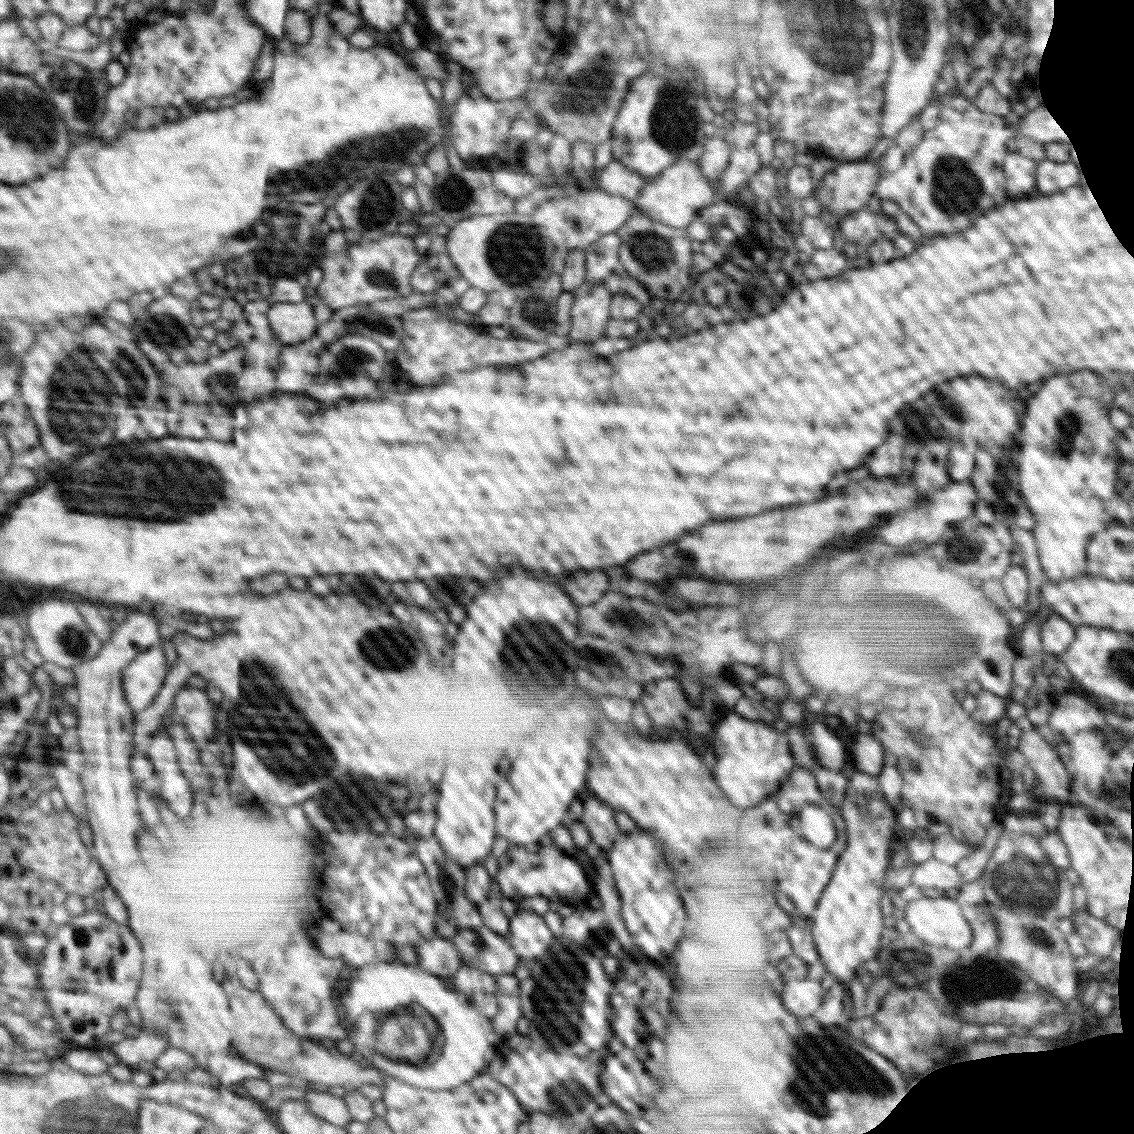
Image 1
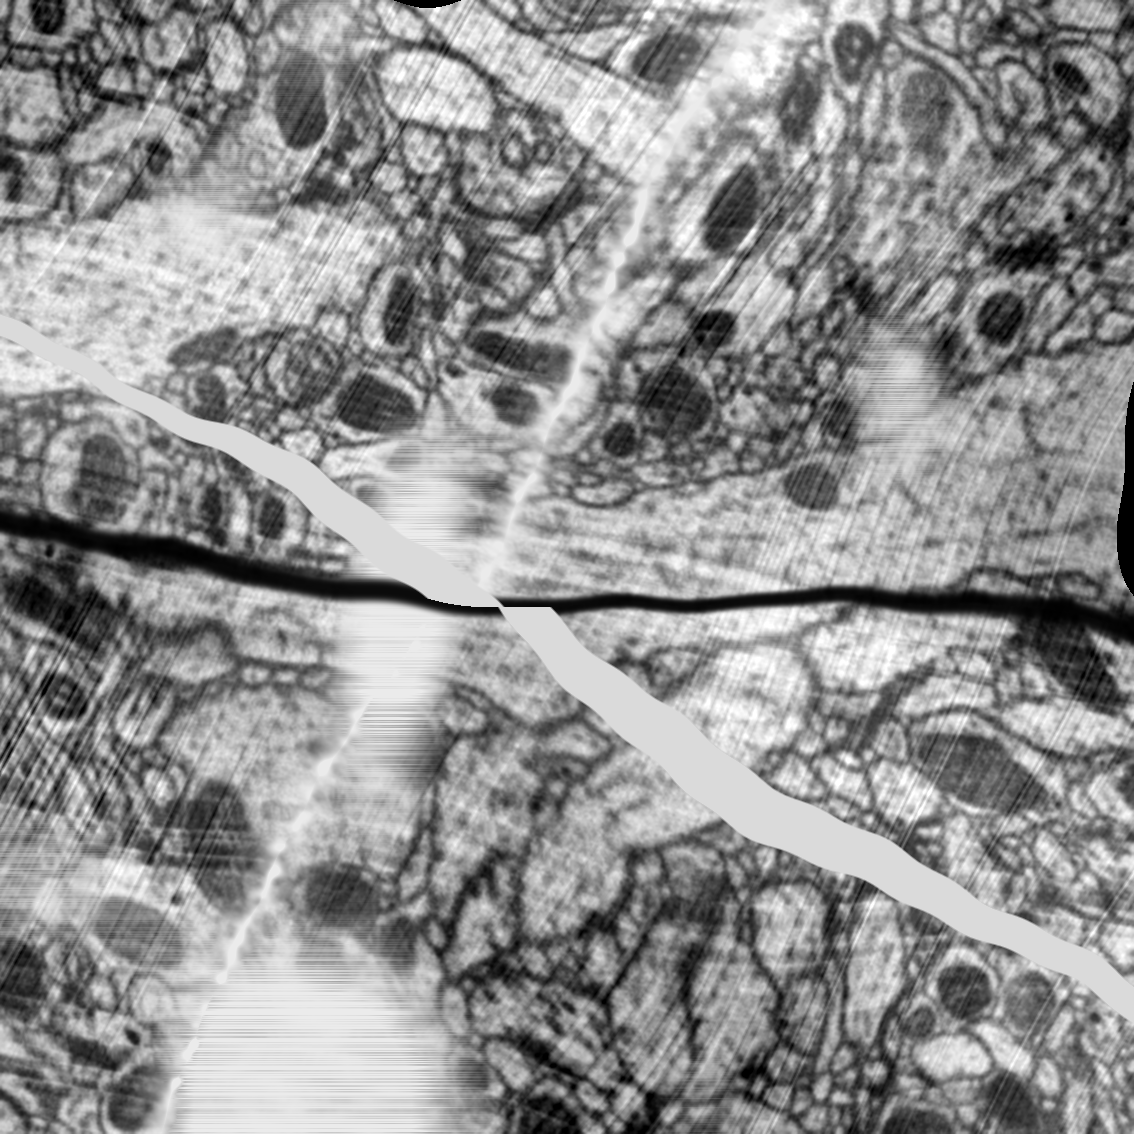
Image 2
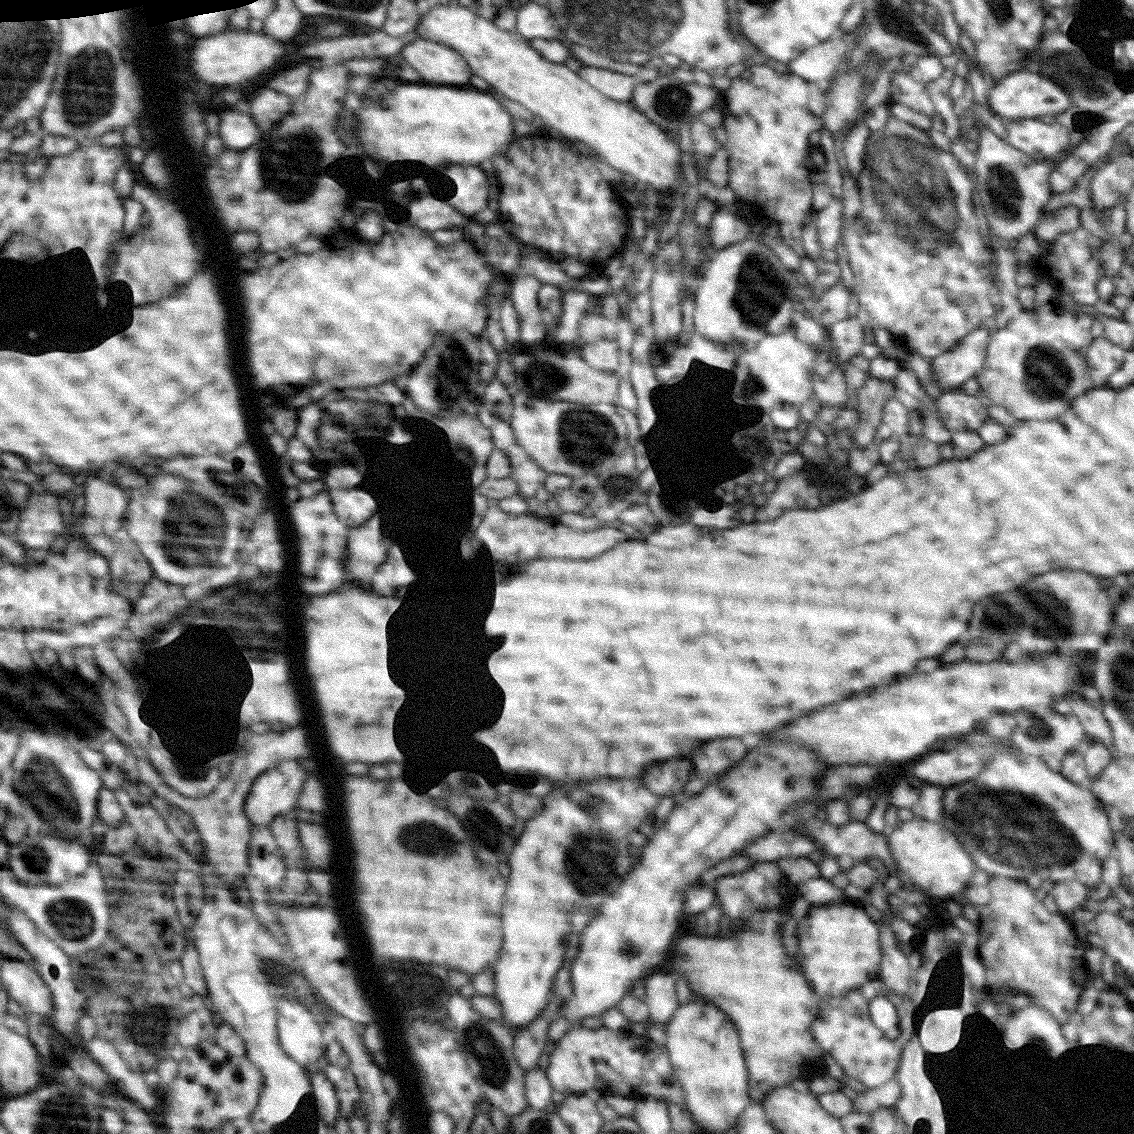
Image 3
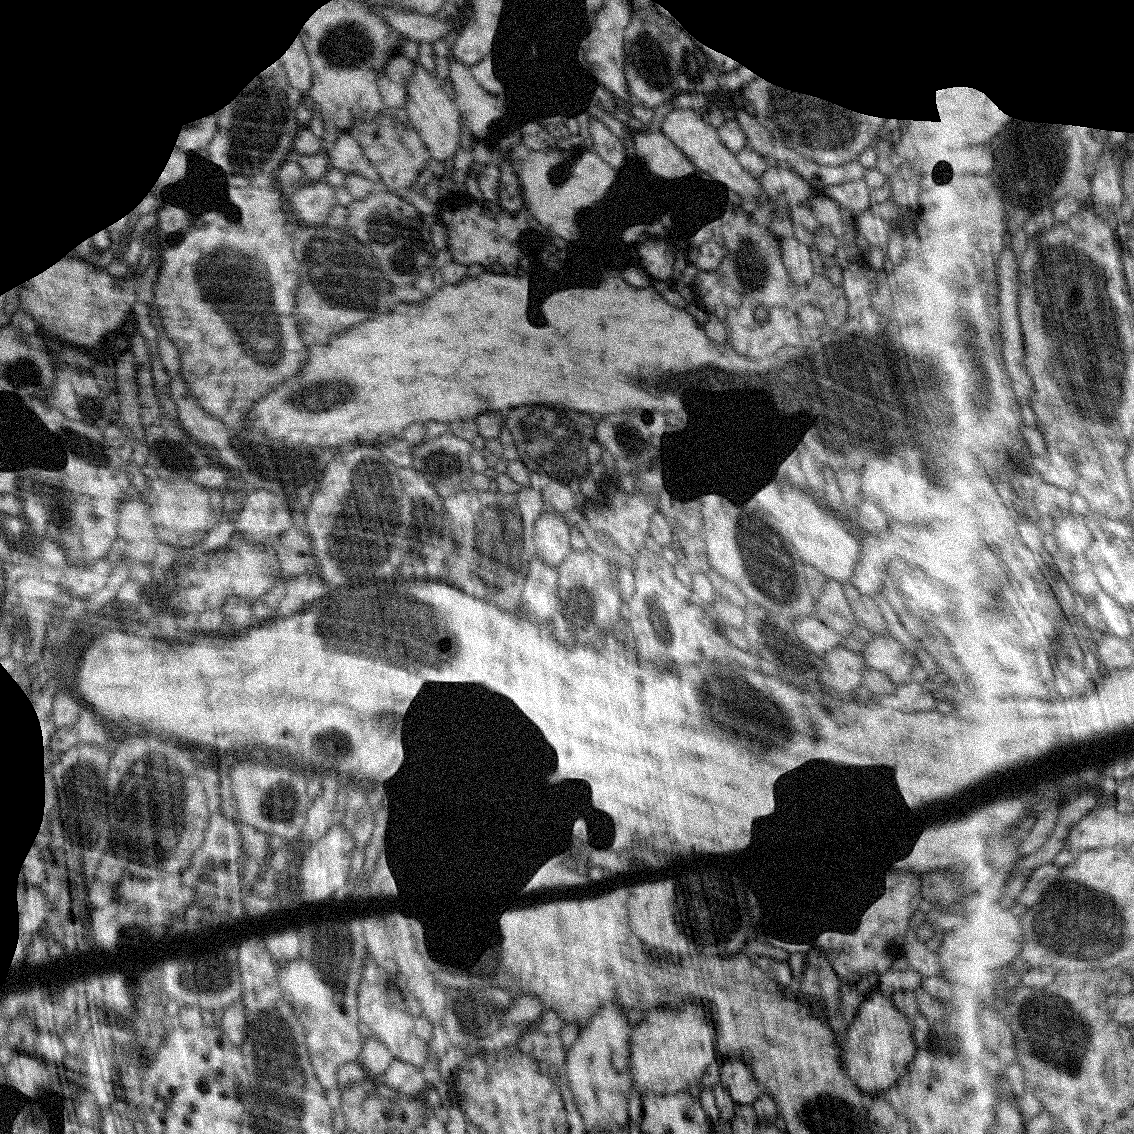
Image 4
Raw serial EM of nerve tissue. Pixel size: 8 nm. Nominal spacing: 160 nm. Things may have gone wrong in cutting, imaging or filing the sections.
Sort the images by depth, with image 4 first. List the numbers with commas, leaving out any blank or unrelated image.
4, 1, 3, 2

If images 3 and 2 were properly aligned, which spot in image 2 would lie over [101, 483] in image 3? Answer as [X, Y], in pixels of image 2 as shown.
[24, 419]

